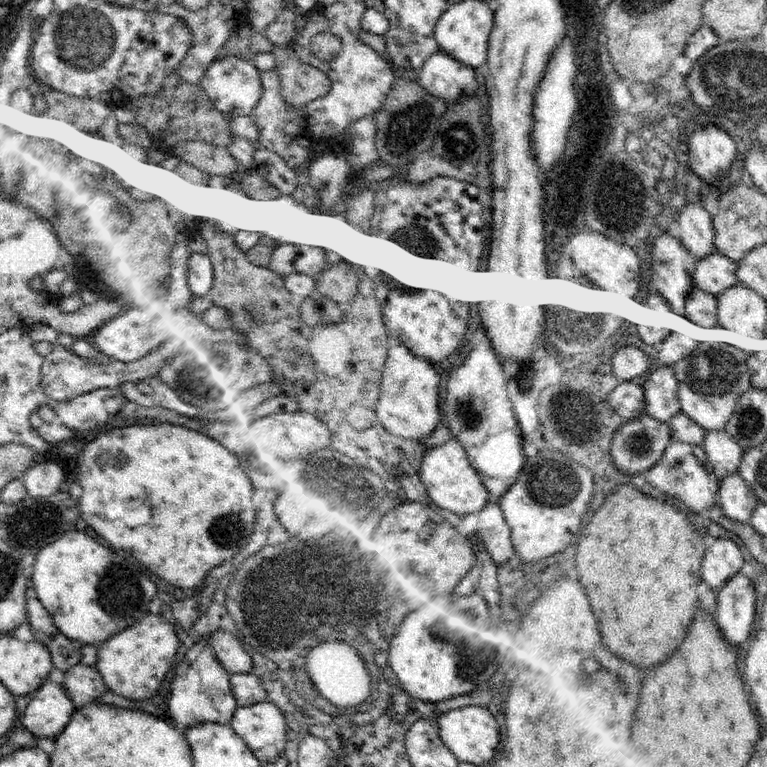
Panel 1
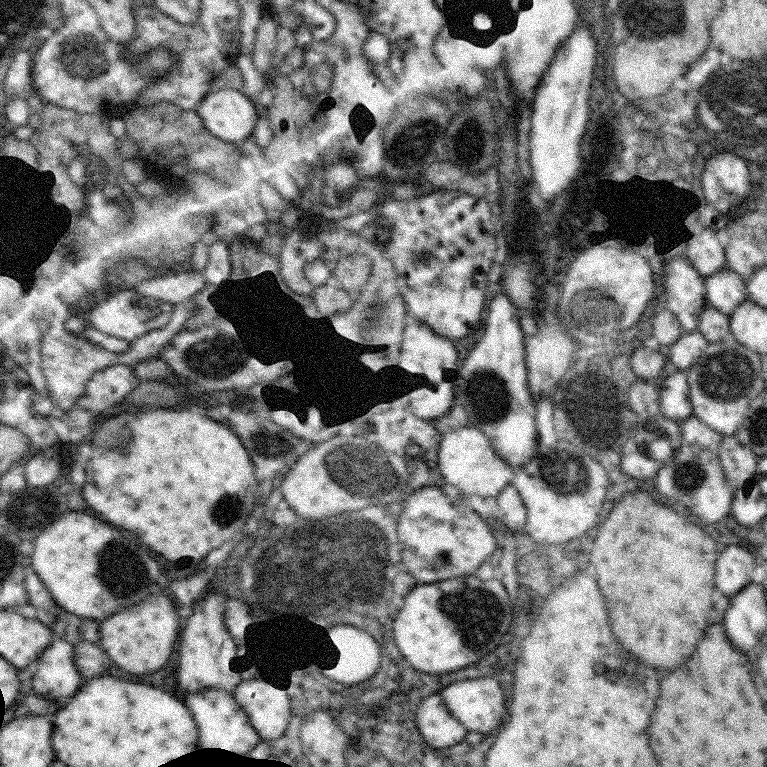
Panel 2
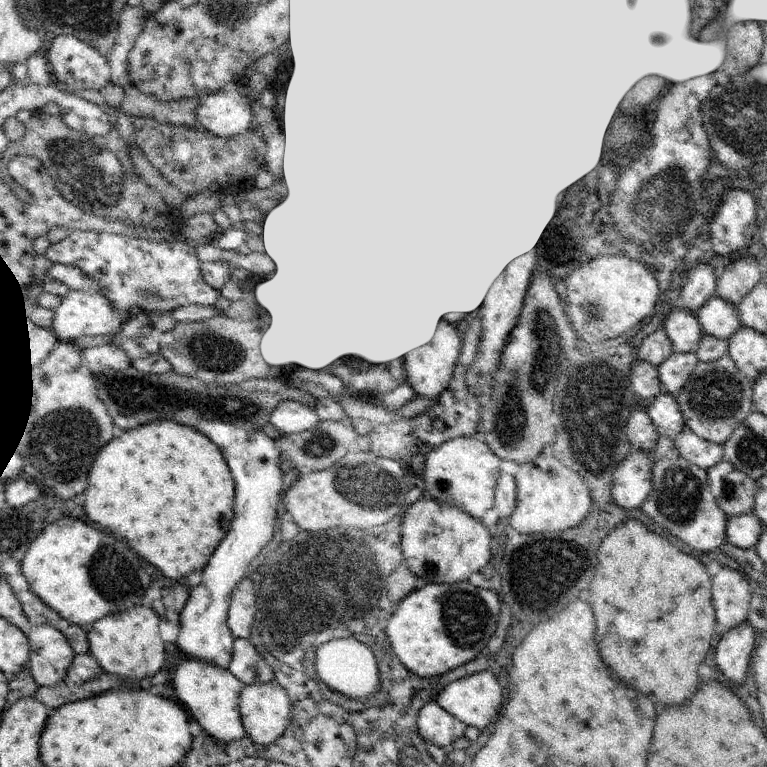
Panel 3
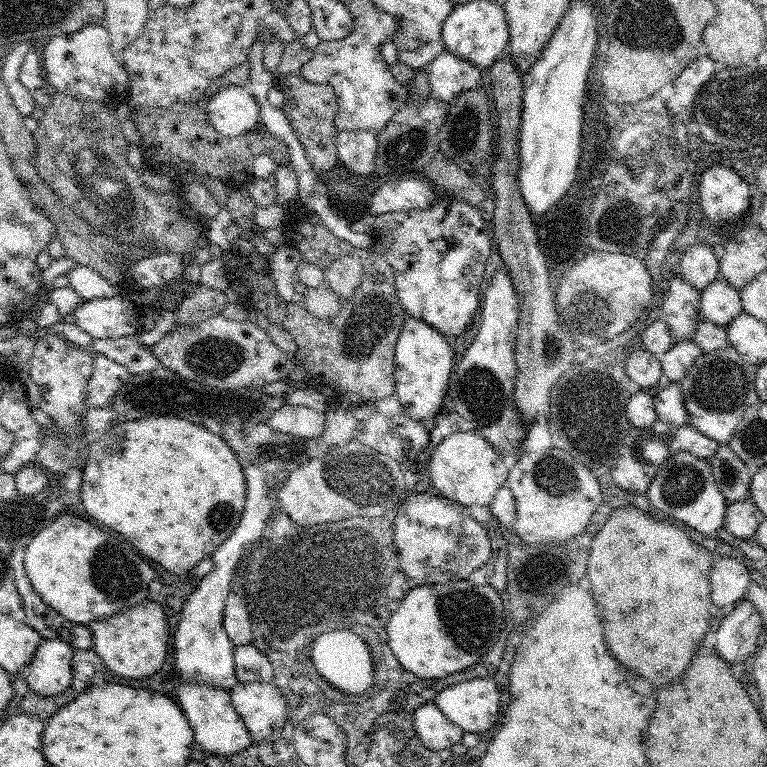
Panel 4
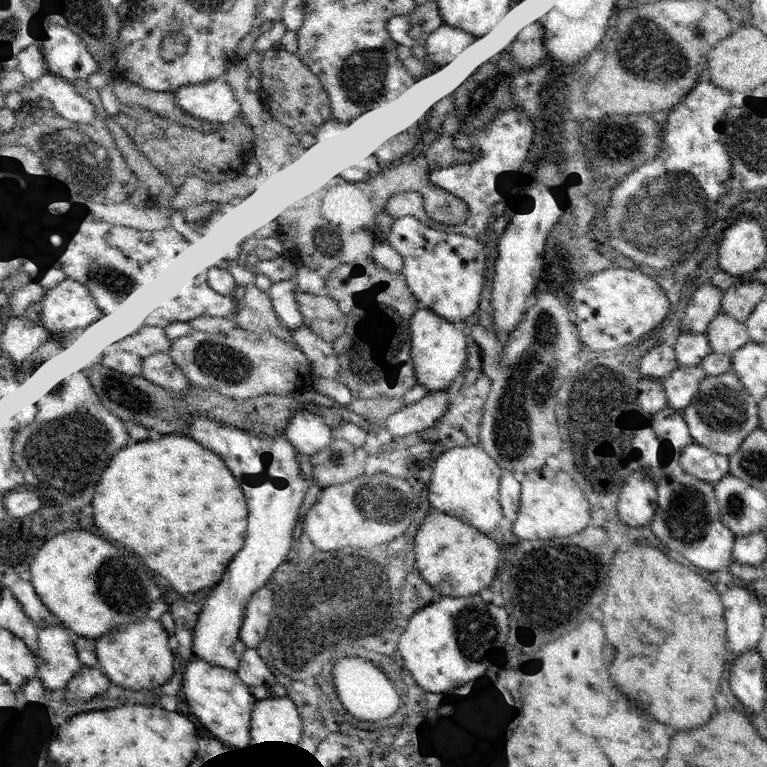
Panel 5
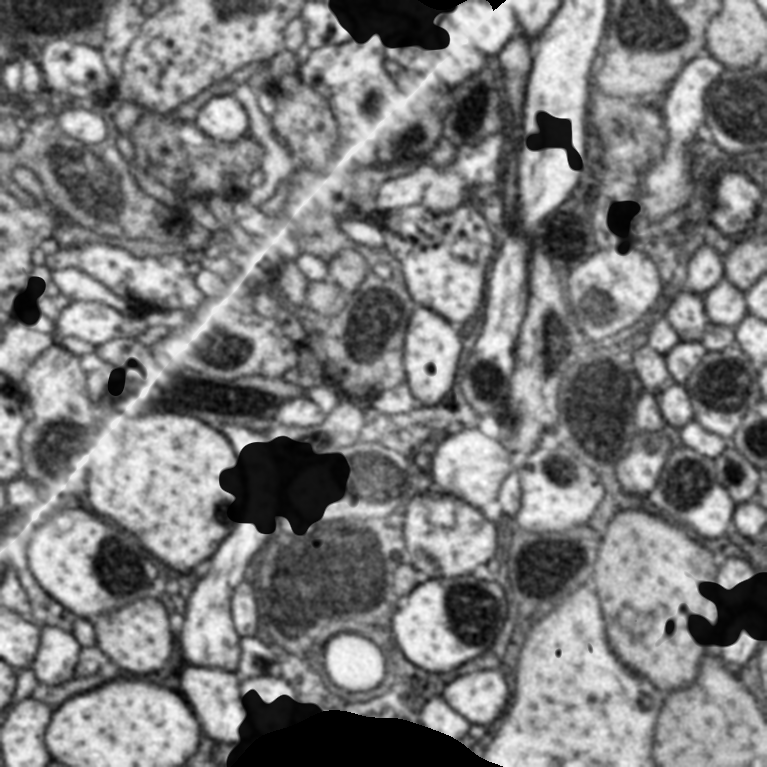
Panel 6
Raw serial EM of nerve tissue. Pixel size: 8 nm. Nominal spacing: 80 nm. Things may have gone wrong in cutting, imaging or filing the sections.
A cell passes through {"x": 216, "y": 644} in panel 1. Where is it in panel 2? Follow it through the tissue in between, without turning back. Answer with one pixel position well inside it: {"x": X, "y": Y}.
{"x": 238, "y": 621}

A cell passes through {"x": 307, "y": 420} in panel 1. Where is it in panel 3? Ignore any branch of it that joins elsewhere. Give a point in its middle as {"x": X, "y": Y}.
{"x": 293, "y": 418}

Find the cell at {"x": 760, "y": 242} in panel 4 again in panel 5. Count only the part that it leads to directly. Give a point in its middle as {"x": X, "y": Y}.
{"x": 739, "y": 300}

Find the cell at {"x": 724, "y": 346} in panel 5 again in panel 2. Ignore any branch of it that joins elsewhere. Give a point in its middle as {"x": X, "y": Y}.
{"x": 725, "y": 291}

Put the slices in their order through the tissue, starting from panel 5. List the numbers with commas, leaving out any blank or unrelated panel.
5, 3, 6, 4, 2, 1

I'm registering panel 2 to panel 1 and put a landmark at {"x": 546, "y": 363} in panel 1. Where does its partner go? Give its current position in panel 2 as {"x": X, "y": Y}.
{"x": 562, "y": 352}

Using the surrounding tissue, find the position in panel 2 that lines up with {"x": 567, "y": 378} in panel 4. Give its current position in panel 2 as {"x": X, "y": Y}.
{"x": 573, "y": 374}

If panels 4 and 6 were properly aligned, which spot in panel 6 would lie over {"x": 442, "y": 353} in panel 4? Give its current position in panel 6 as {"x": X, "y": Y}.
{"x": 448, "y": 347}

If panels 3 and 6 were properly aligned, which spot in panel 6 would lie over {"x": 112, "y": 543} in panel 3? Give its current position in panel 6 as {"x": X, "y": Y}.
{"x": 118, "y": 537}

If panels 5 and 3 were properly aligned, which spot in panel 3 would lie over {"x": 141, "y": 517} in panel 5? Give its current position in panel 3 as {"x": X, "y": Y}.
{"x": 132, "y": 506}

